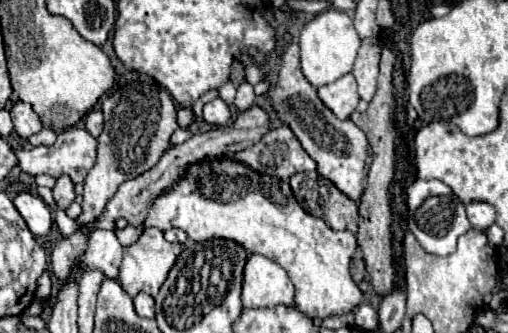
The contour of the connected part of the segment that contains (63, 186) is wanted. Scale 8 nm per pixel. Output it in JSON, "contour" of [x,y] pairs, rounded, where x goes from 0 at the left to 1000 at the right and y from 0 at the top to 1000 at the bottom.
{"contour":[[[122,529],[122,535],[114,535],[110,541],[110,559],[102,565],[102,577],[106,577],[106,601],[110,601],[110,619],[118,625],[118,631],[130,631],[142,607],[146,607],[146,553],[142,553],[142,541],[134,535],[134,529]]]}

